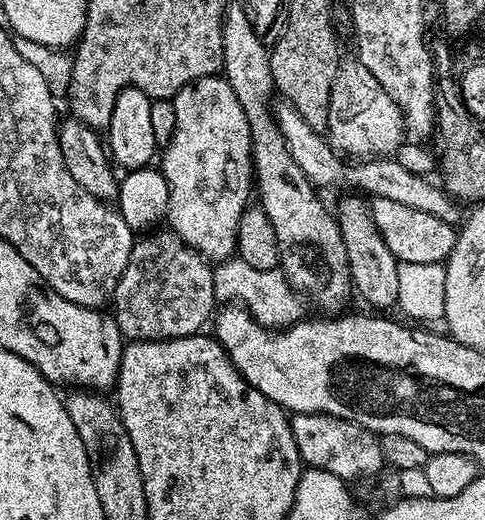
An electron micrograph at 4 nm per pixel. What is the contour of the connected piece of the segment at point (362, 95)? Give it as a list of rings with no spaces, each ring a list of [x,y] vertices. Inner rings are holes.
[[[359,62],[348,64],[343,63],[337,71],[334,88],[331,90],[330,112],[328,113],[328,128],[326,136],[332,147],[342,154],[358,154],[354,155],[360,158],[368,158],[371,156],[384,156],[390,150],[394,149],[402,135],[402,128],[398,121],[395,107],[390,105],[388,99],[384,95],[384,90],[370,75],[370,70]]]

